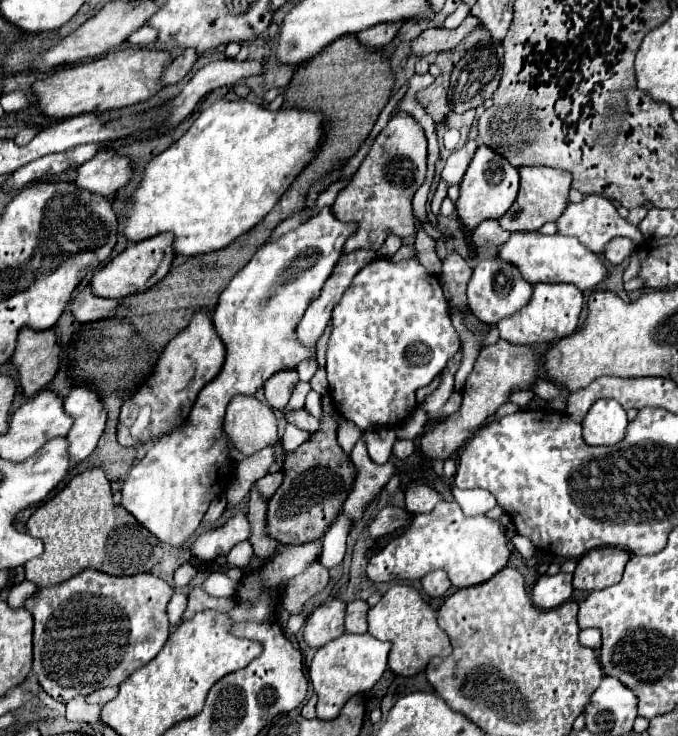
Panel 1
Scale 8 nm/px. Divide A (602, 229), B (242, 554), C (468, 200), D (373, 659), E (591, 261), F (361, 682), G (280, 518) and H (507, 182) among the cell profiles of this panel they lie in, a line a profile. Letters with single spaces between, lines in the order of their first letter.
A
B
C H
D F
E
G

